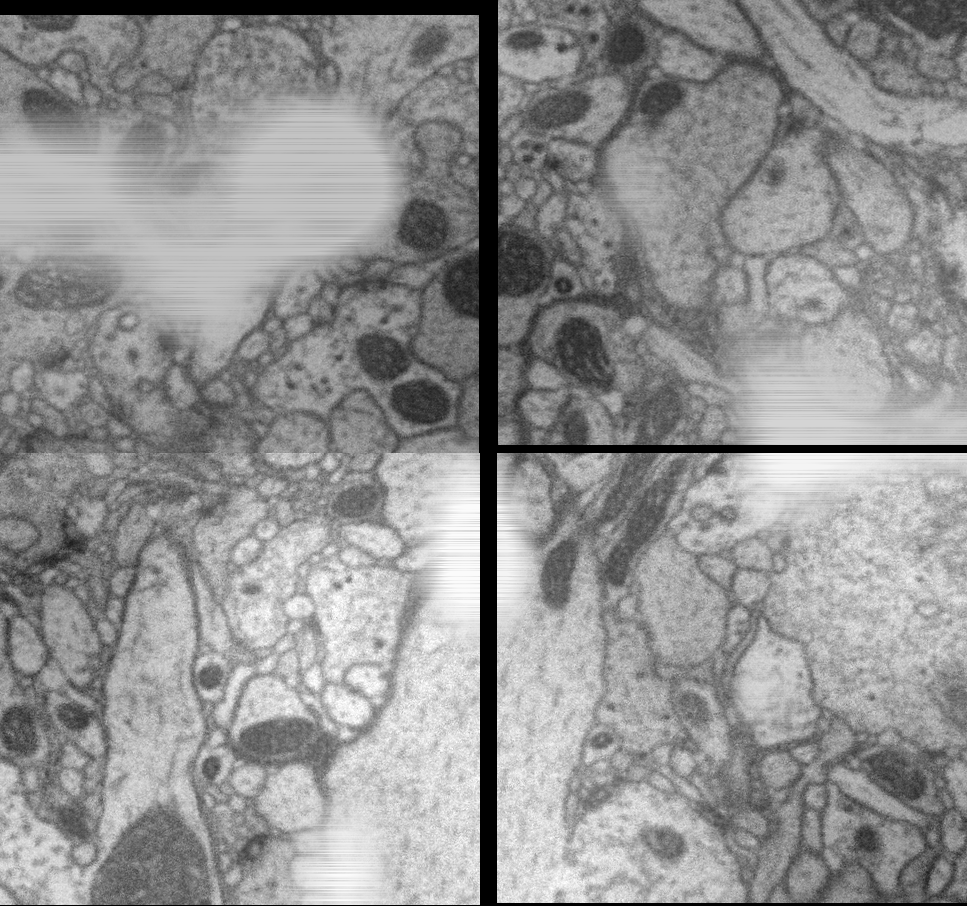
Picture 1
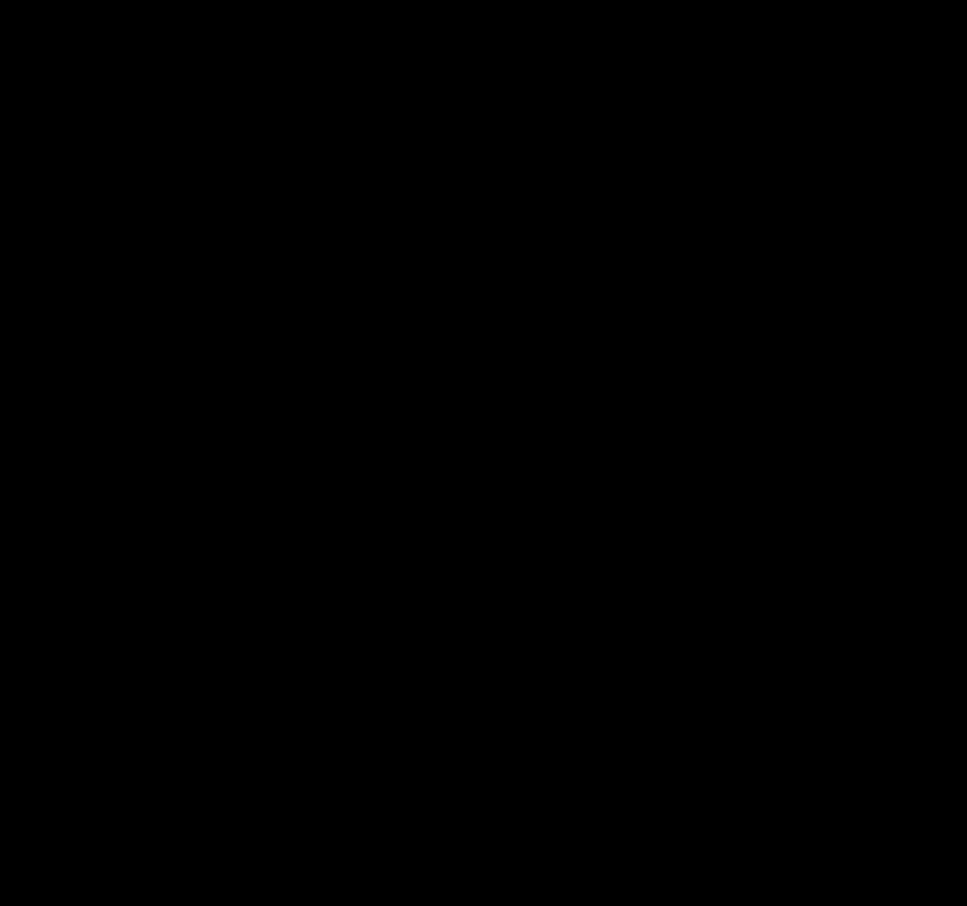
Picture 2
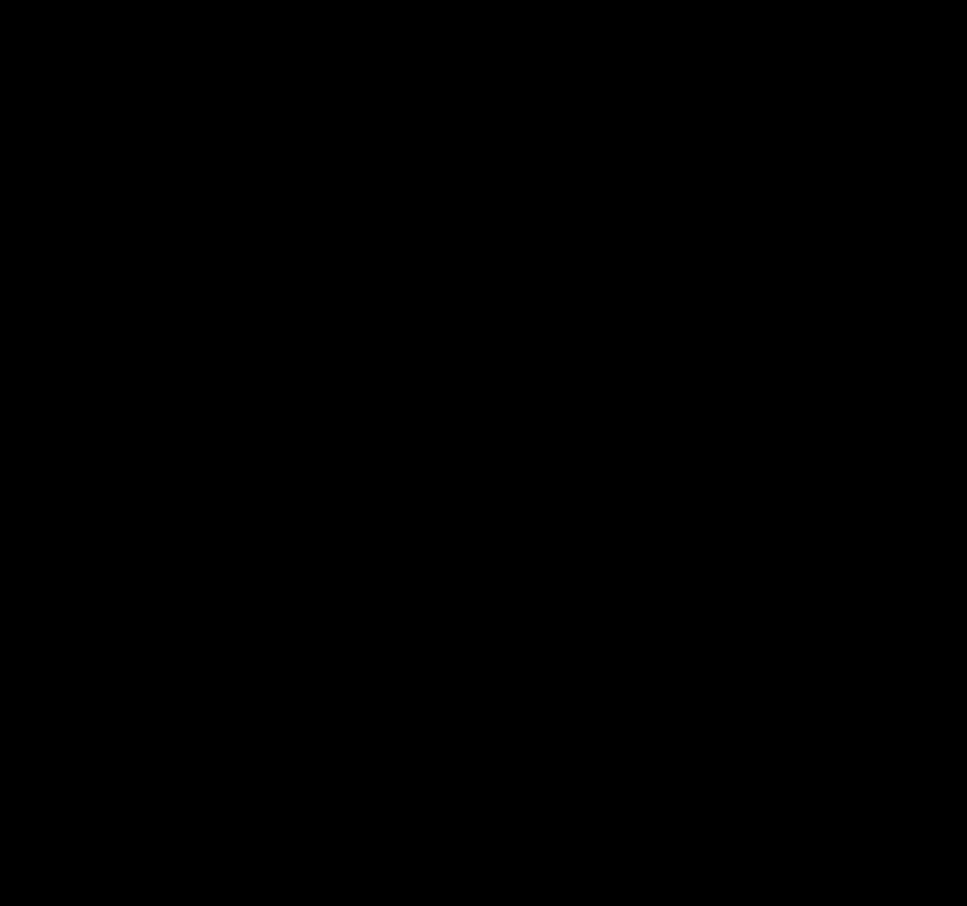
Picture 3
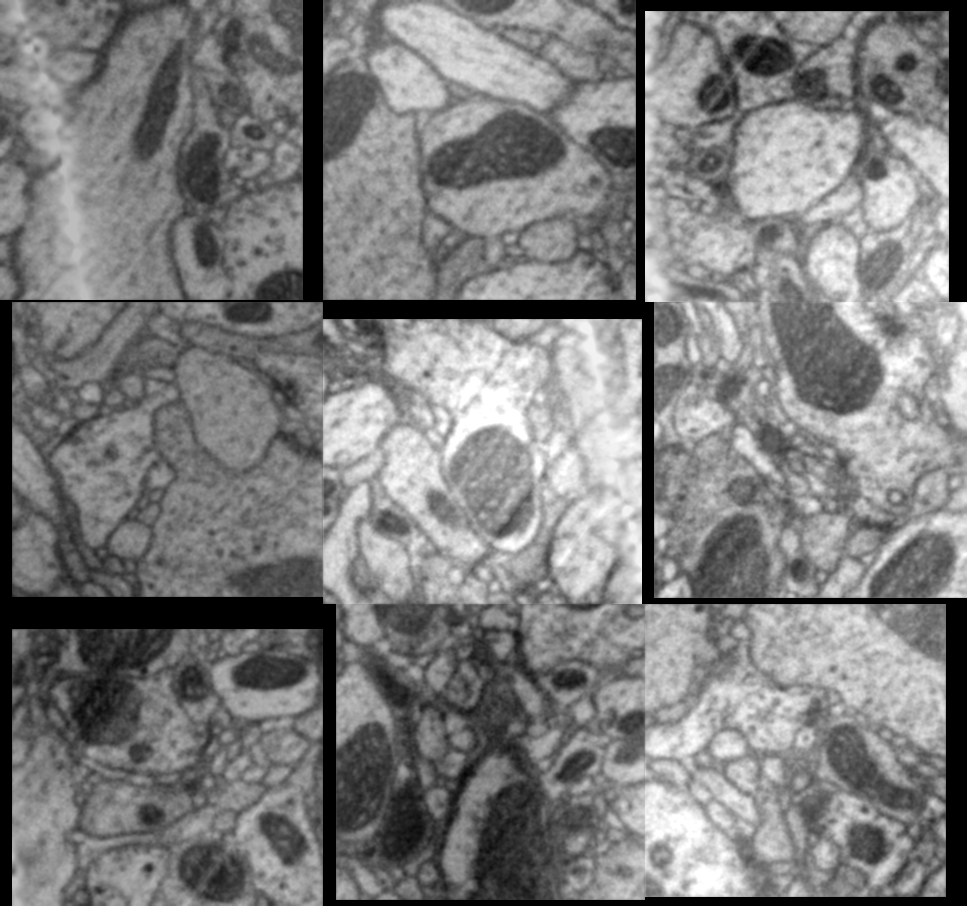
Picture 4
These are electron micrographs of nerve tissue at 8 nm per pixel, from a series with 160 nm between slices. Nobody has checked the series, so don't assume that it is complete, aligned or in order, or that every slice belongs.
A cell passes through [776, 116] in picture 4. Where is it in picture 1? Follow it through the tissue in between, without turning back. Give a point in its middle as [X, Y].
[436, 475]

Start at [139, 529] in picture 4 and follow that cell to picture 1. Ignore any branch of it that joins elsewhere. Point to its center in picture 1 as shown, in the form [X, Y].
[753, 554]

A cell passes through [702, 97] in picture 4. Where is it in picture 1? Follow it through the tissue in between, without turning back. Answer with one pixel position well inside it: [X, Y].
[358, 430]

